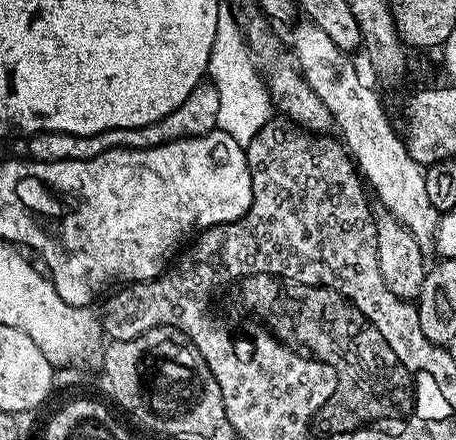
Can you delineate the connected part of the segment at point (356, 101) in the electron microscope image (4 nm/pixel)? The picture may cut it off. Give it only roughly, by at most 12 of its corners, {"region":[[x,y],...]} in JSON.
{"region":[[316,24],[302,77],[356,169],[423,244],[440,211],[377,92]]}

